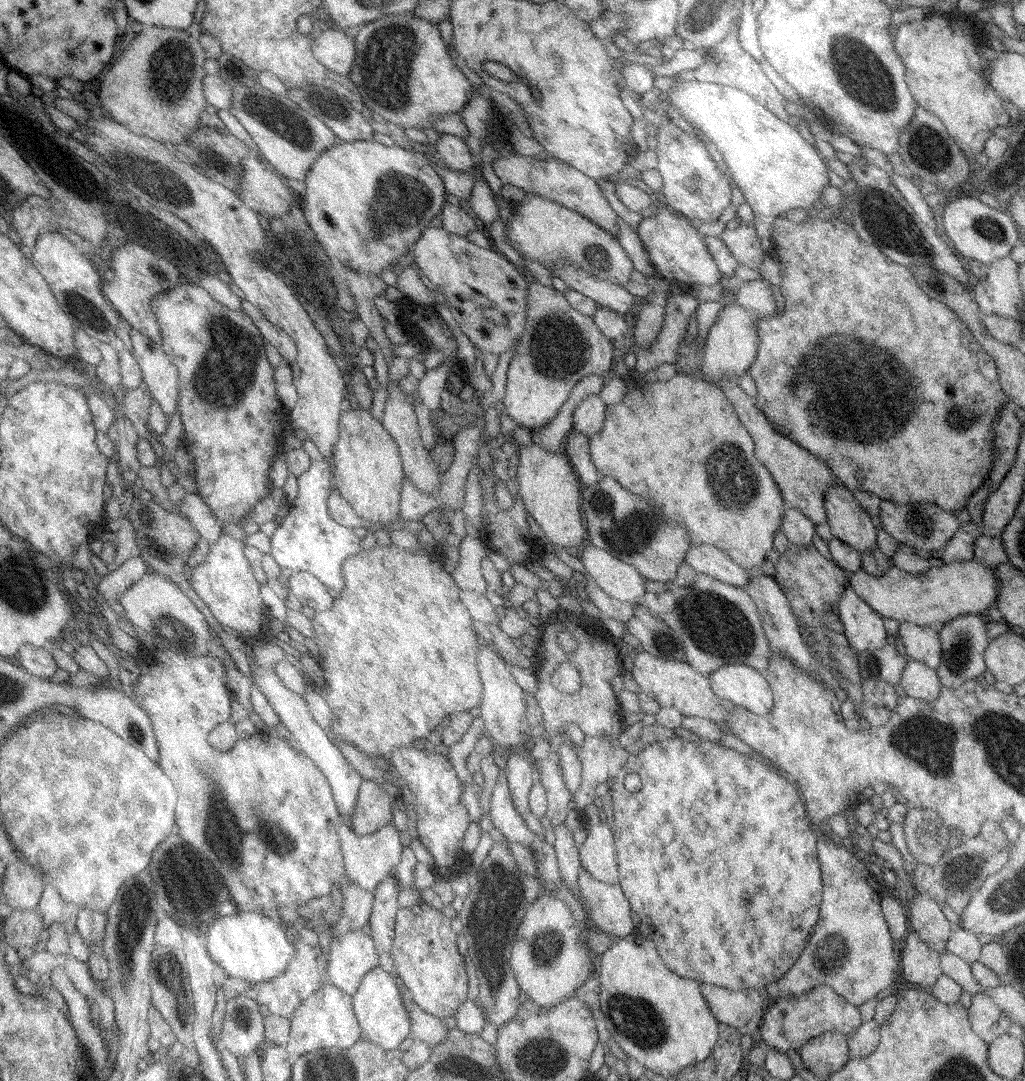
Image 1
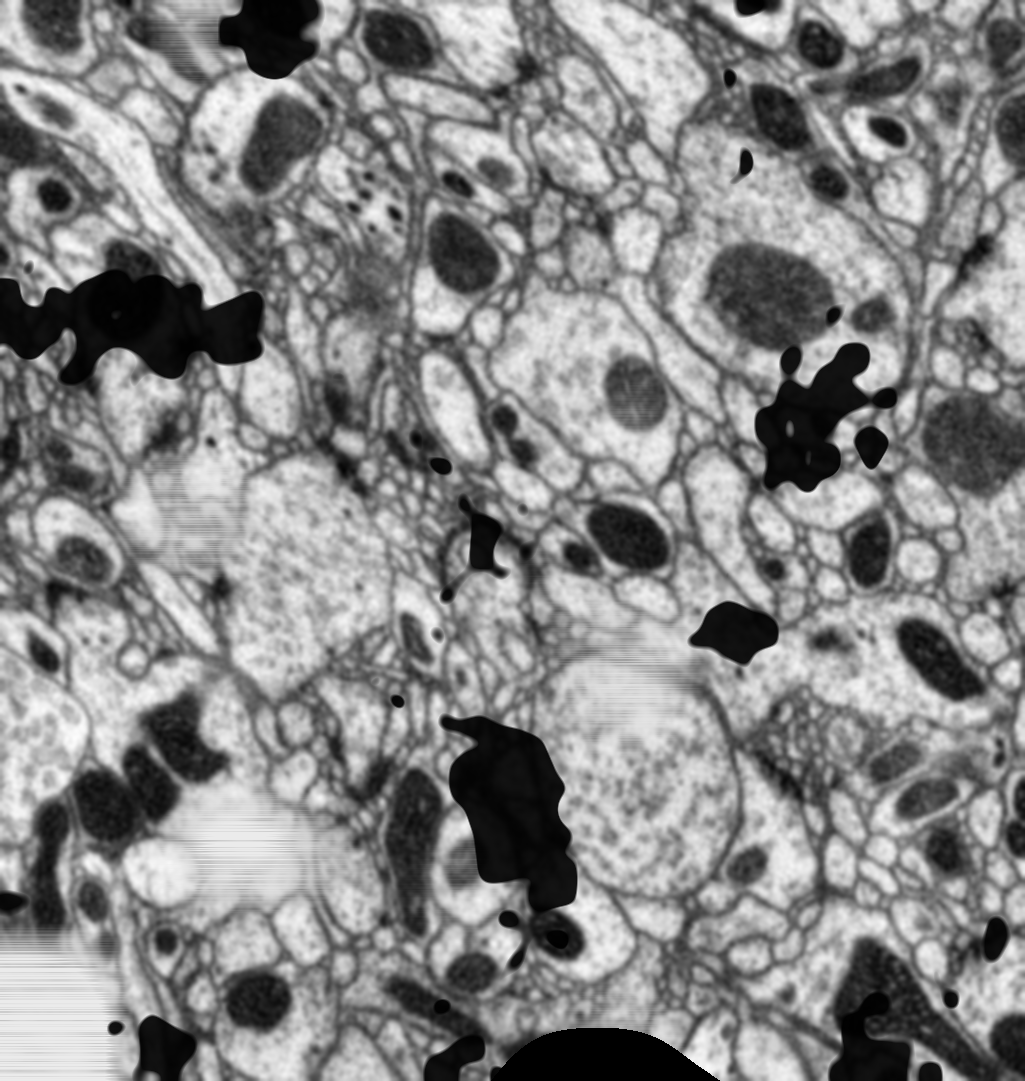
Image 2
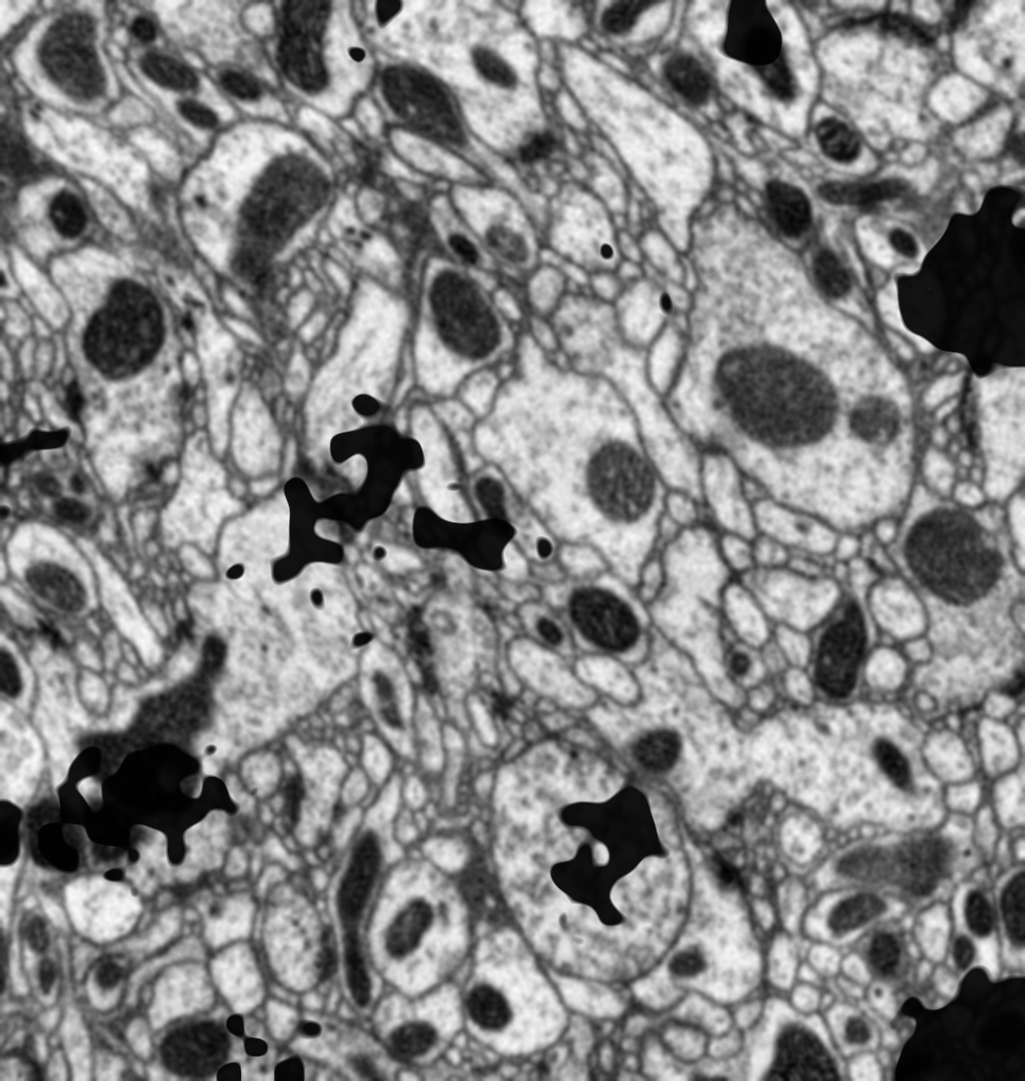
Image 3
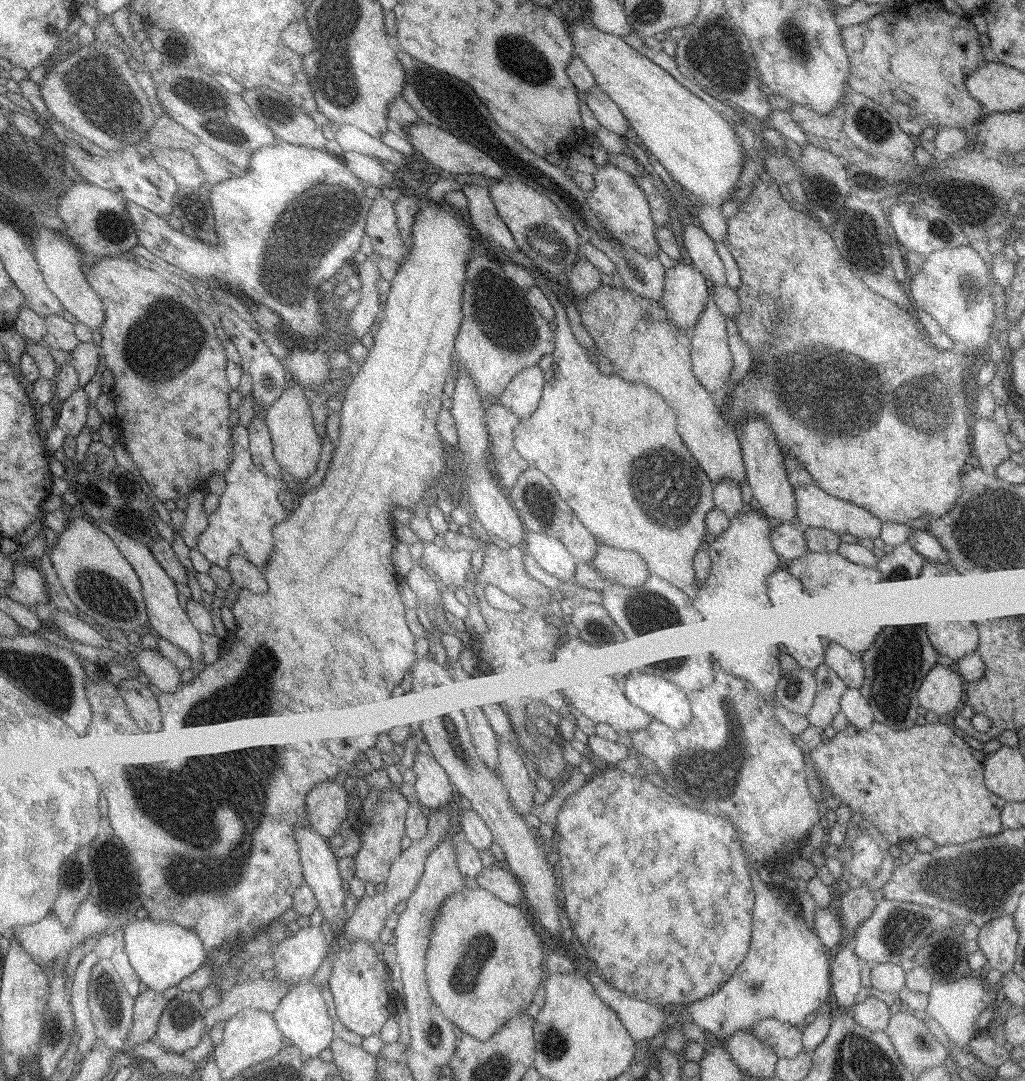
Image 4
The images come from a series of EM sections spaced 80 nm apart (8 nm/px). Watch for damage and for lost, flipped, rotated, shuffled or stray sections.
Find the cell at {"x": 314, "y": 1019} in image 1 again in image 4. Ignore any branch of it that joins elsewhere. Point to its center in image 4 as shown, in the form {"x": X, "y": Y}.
{"x": 252, "y": 1037}

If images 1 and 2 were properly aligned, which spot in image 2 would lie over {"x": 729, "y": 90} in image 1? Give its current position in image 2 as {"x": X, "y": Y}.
{"x": 621, "y": 0}

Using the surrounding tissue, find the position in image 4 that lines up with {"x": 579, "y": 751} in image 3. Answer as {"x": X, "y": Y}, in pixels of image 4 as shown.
{"x": 637, "y": 776}

